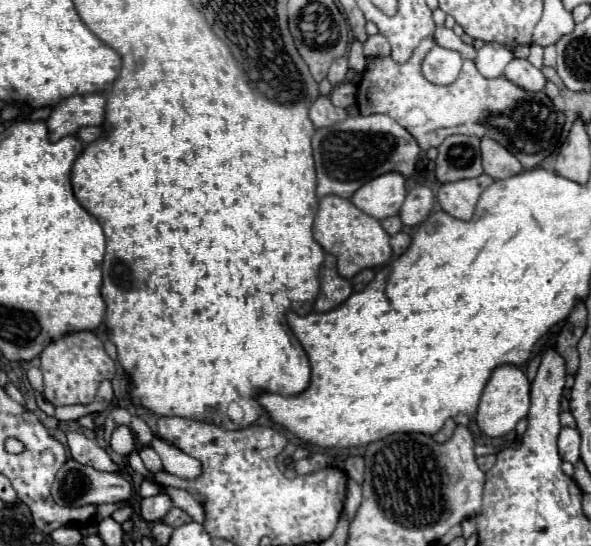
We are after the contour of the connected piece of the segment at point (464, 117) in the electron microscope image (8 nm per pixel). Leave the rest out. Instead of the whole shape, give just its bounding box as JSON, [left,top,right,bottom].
[358,37,564,169]

